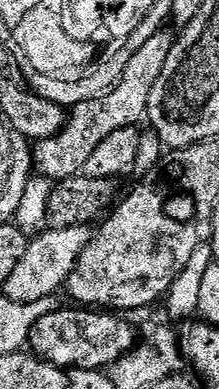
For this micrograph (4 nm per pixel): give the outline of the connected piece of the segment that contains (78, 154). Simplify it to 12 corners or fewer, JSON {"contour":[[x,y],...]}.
{"contour":[[162,29],[114,89],[74,105],[34,144],[36,172],[68,182],[111,133],[140,124],[172,49]]}

